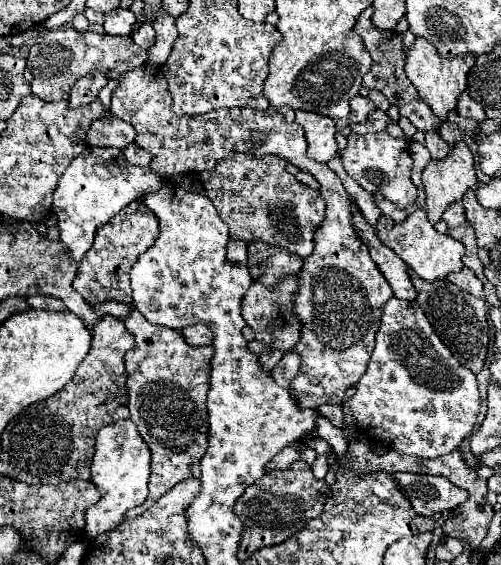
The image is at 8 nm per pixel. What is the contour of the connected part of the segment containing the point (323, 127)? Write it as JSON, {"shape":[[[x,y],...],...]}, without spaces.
{"shape":[[[299,111],[295,113],[295,121],[305,129],[305,137],[309,143],[307,155],[319,163],[327,163],[331,157],[337,155],[337,141],[335,141],[335,121],[317,113]]]}

